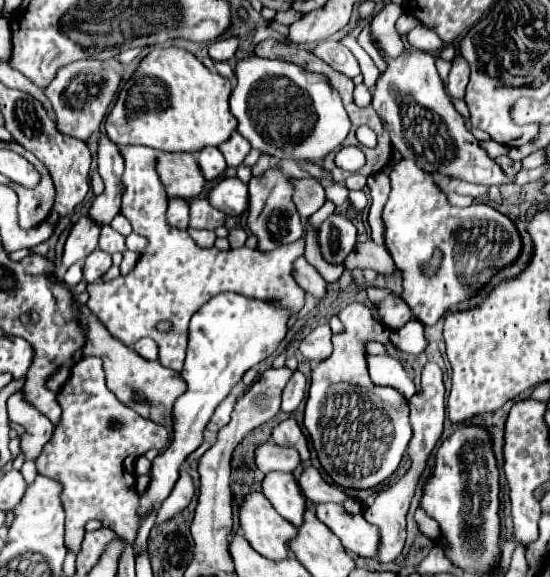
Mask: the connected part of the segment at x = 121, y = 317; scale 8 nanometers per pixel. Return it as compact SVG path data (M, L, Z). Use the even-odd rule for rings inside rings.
M142 145L120 147L120 153L124 157L124 193L120 213L132 223L134 233L148 239L148 245L128 275L120 275L112 281L88 283L87 306L100 317L114 337L124 341L124 345L132 345L142 337L150 337L158 343L160 363L174 371L182 371L190 317L214 295L222 291L234 291L246 297L276 299L278 303L288 303L292 315L302 309L304 289L292 279L292 259L304 253L304 239L278 247L270 253L248 247L228 251L220 251L216 247L198 247L188 231L176 229L166 221L168 195L156 171L158 153L152 147ZM160 321L170 321L170 331L158 331L156 325Z

